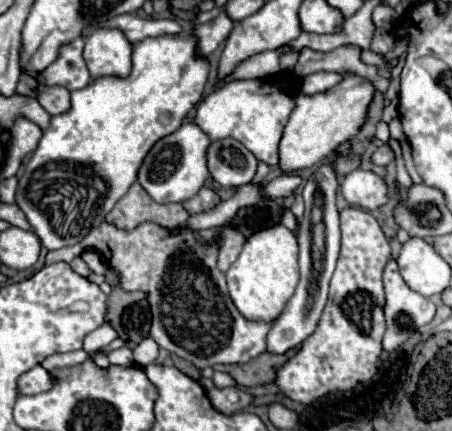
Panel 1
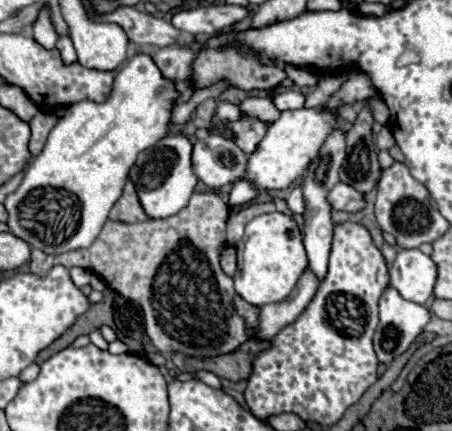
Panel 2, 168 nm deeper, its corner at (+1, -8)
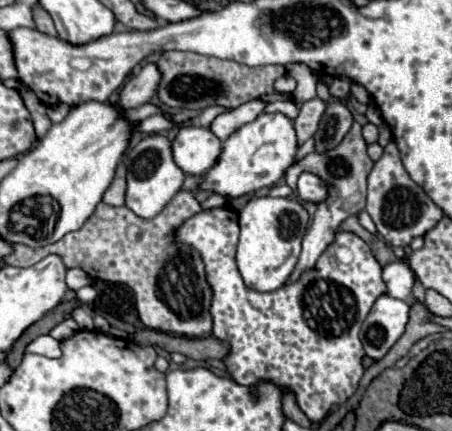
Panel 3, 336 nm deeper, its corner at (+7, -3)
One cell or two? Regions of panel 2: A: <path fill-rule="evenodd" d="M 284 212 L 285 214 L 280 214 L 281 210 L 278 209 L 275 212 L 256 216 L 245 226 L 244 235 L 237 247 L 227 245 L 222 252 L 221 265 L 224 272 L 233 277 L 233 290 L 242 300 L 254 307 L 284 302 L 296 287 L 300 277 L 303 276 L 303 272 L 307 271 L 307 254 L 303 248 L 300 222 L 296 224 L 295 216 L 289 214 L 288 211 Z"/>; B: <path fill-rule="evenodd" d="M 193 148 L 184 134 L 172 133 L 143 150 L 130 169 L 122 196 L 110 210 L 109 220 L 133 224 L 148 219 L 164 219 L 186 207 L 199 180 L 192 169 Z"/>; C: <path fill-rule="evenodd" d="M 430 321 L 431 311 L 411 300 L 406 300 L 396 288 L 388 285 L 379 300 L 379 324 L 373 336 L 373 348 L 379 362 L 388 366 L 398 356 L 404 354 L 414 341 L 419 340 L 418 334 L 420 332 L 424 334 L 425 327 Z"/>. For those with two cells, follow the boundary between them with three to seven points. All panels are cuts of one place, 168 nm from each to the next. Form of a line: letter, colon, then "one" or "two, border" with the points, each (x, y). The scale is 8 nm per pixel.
A: two, border (235, 247), (235, 262), (233, 277)
B: two, border (128, 179), (136, 192), (143, 211), (149, 218)
C: one

